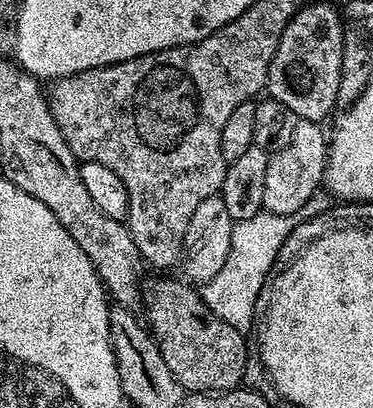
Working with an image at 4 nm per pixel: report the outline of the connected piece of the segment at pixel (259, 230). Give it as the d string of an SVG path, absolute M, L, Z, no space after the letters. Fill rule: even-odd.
M319 191L312 195L312 199L308 199L308 203L304 203L304 207L300 207L298 213L276 215L263 211L252 215L252 219L235 221L232 247L224 259L224 267L220 267L220 271L216 271L212 280L201 286L203 303L216 316L224 319L224 323L243 331L249 330L249 325L254 321L254 308L258 305L258 296L261 293L263 296L267 288L268 278L271 276L270 268L273 267L274 261L279 260L278 252L280 247L284 247L284 239L288 239L288 235L296 231L298 224L304 223L307 219L316 219L316 215L326 213L330 208L332 208L331 194Z

